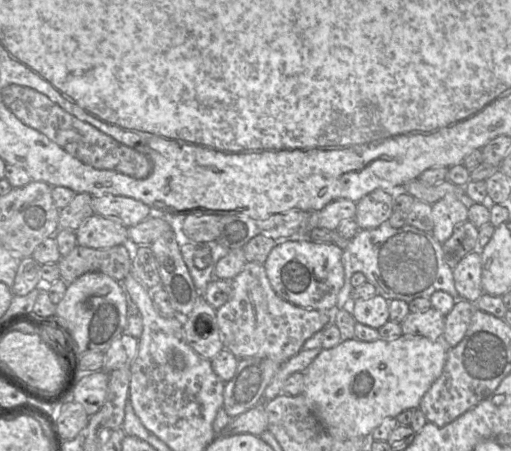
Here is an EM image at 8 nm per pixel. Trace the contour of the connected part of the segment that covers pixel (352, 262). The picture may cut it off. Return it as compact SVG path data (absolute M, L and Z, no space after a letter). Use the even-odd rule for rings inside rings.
M383 222L374 229L361 229L349 245L343 251L342 262L344 267L344 284L337 296L336 308L350 306L351 277L355 272L362 272L366 276L366 281L372 284L377 291L377 295L390 300L403 300L407 303L417 298L431 298L436 291L442 290L449 293L455 300L460 299L455 288L453 269L445 262L443 245L433 236L431 232L425 232L411 225L404 225L400 228L392 227L388 222Z

